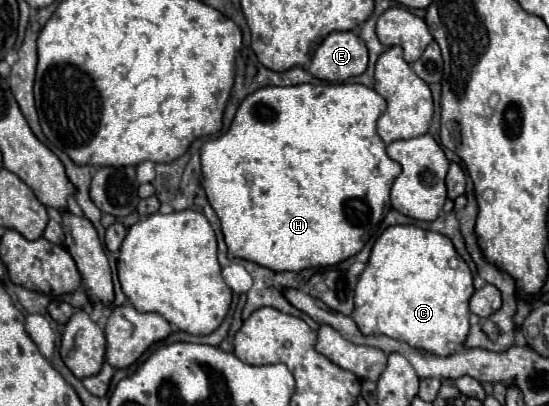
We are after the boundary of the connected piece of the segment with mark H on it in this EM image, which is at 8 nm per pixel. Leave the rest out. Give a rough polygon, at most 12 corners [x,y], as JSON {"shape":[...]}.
{"shape":[[358,83],[262,87],[200,151],[228,257],[354,257],[402,167]]}

